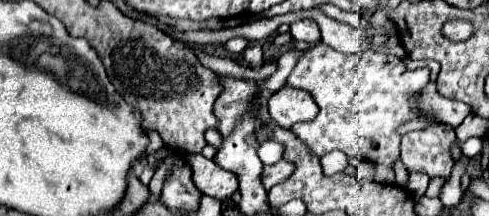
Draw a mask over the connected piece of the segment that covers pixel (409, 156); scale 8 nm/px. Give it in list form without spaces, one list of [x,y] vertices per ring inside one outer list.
[[[430,125],[420,131],[412,131],[402,139],[400,161],[408,171],[424,171],[430,177],[448,177],[454,161],[450,157],[450,145],[456,141],[456,133],[450,125]]]

